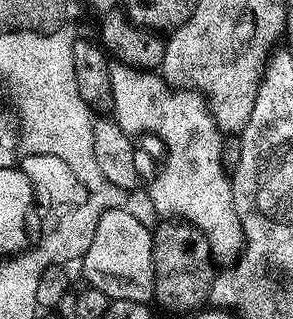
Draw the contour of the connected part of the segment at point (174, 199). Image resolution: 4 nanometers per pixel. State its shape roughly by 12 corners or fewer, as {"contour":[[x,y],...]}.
{"contour":[[115,63],[113,119],[156,133],[148,187],[163,219],[202,231],[216,262],[243,249],[223,132],[208,98]]}

